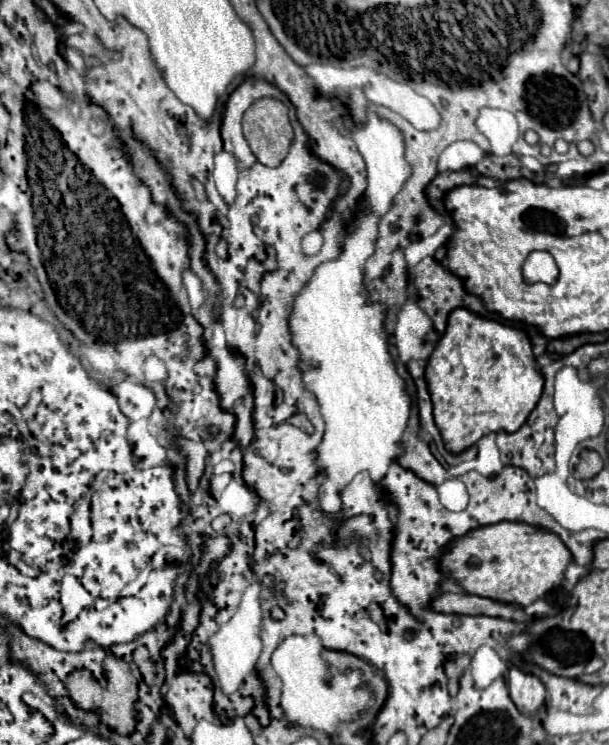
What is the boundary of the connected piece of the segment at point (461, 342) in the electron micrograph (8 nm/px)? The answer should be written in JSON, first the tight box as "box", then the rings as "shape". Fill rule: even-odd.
{"box":[425,308,543,454],"shape":[[[457,308],[457,312],[449,314],[447,330],[439,338],[433,354],[427,360],[425,380],[433,402],[433,418],[443,436],[445,448],[451,454],[461,454],[469,446],[473,446],[479,438],[491,432],[515,432],[527,420],[529,412],[537,406],[543,390],[543,376],[539,374],[531,350],[531,342],[523,330],[505,326],[495,320],[487,320],[481,316],[473,316],[473,312],[465,312],[465,308]]]}

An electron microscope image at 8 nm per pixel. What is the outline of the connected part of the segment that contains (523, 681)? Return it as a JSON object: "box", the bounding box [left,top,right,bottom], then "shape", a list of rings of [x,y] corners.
{"box":[507,668,545,714],"shape":[[[511,668],[507,686],[509,686],[511,700],[523,714],[535,714],[543,708],[545,686],[541,684],[541,680],[537,680],[537,676],[531,676],[517,668]]]}

